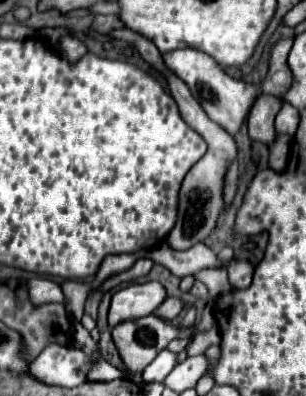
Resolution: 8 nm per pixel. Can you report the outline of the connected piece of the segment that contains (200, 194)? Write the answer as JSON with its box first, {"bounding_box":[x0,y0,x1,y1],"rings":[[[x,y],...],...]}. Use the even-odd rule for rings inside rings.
{"bounding_box":[123,32,237,246],"rings":[[[125,32],[123,34],[123,40],[129,40],[135,44],[135,48],[141,52],[143,60],[153,66],[157,72],[161,72],[167,80],[167,86],[169,86],[169,92],[171,96],[175,98],[177,106],[179,106],[179,112],[181,112],[181,118],[197,132],[203,136],[203,140],[207,142],[209,150],[207,154],[189,170],[189,174],[185,176],[183,180],[183,186],[181,186],[181,196],[179,196],[179,220],[175,224],[175,228],[169,232],[167,236],[167,242],[169,246],[195,246],[199,244],[205,236],[209,236],[209,232],[215,228],[215,222],[219,218],[219,212],[221,212],[221,206],[223,206],[223,198],[221,198],[221,190],[223,190],[223,178],[225,178],[225,170],[229,166],[229,162],[237,156],[237,146],[235,146],[235,140],[229,132],[221,130],[221,126],[217,126],[213,120],[209,120],[209,116],[205,114],[205,110],[201,110],[201,104],[197,104],[197,100],[189,94],[189,88],[185,86],[185,82],[181,82],[181,78],[177,78],[173,72],[167,70],[167,66],[163,64],[163,58],[161,58],[161,52],[157,50],[157,46],[153,42],[149,42],[147,38],[143,38],[141,34],[131,34],[131,32]]]}

